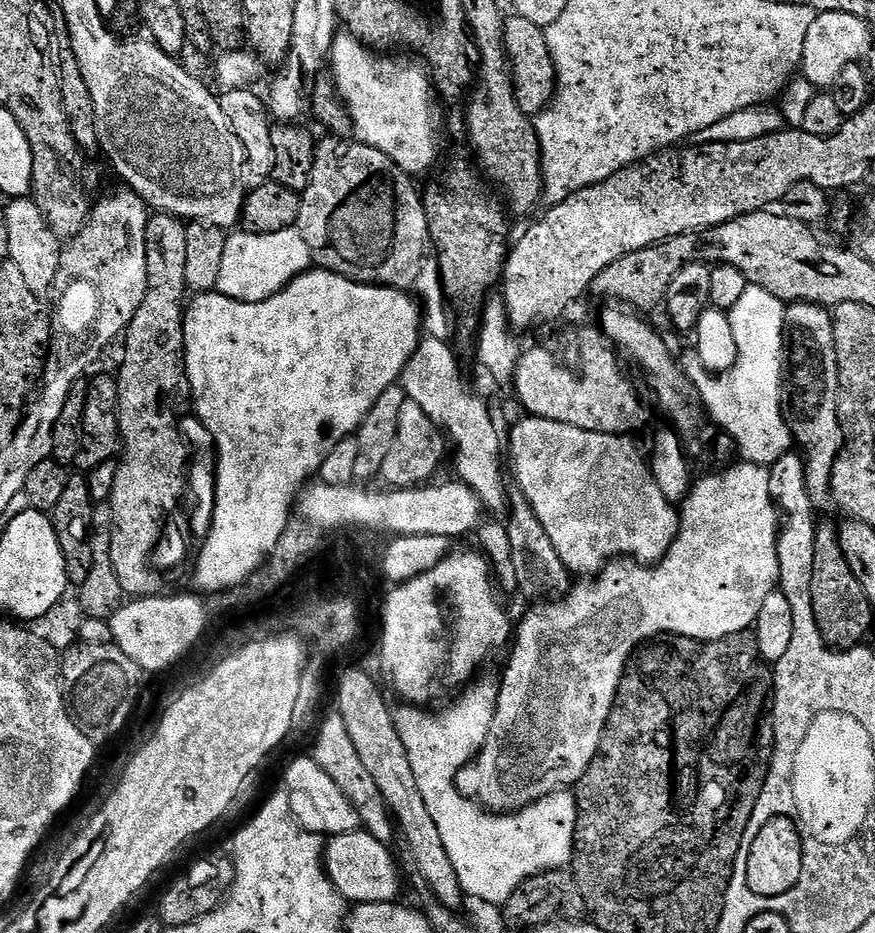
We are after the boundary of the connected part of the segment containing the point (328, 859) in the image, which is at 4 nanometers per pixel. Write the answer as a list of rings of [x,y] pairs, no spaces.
[[[363,830],[333,836],[327,841],[323,854],[328,881],[353,905],[395,901],[400,892],[400,868],[392,857],[392,850]]]

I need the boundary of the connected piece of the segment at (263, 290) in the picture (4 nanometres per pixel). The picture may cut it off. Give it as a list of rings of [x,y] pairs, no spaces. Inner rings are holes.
[[[299,227],[278,230],[278,234],[258,234],[236,230],[228,236],[226,251],[222,254],[222,271],[218,274],[215,291],[231,300],[241,300],[247,304],[262,302],[274,294],[278,294],[294,278],[313,267],[310,246],[306,246],[306,238],[302,238]]]

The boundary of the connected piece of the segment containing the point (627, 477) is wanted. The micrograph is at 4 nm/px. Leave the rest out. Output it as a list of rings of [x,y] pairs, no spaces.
[[[529,415],[528,420],[520,420],[512,428],[512,472],[516,475],[515,487],[523,494],[534,514],[537,515],[542,527],[546,530],[547,537],[554,544],[554,550],[558,550],[558,558],[562,558],[565,568],[569,573],[580,575],[580,578],[592,578],[596,573],[601,572],[603,568],[611,564],[612,561],[621,558],[634,558],[636,563],[645,566],[658,564],[665,554],[668,553],[668,547],[674,542],[676,532],[680,528],[680,513],[668,499],[658,490],[658,482],[654,482],[652,465],[640,453],[638,445],[628,436],[615,436],[614,434],[598,434],[590,430],[578,430],[578,426],[566,426],[562,422],[553,420],[543,420],[541,416]]]

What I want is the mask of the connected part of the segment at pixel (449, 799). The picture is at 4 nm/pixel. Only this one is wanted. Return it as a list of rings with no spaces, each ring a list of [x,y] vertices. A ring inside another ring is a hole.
[[[479,680],[463,689],[457,704],[449,703],[444,706],[449,708],[436,710],[441,712],[400,706],[404,708],[397,707],[394,715],[402,746],[406,746],[410,767],[418,781],[418,791],[426,802],[426,810],[434,817],[438,834],[442,834],[450,862],[456,865],[460,887],[476,900],[503,906],[517,886],[531,876],[571,865],[572,843],[576,840],[576,798],[571,791],[561,790],[520,812],[497,815],[496,837],[492,840],[493,817],[488,809],[464,796],[456,785],[456,775],[480,753],[496,713],[497,683]]]

